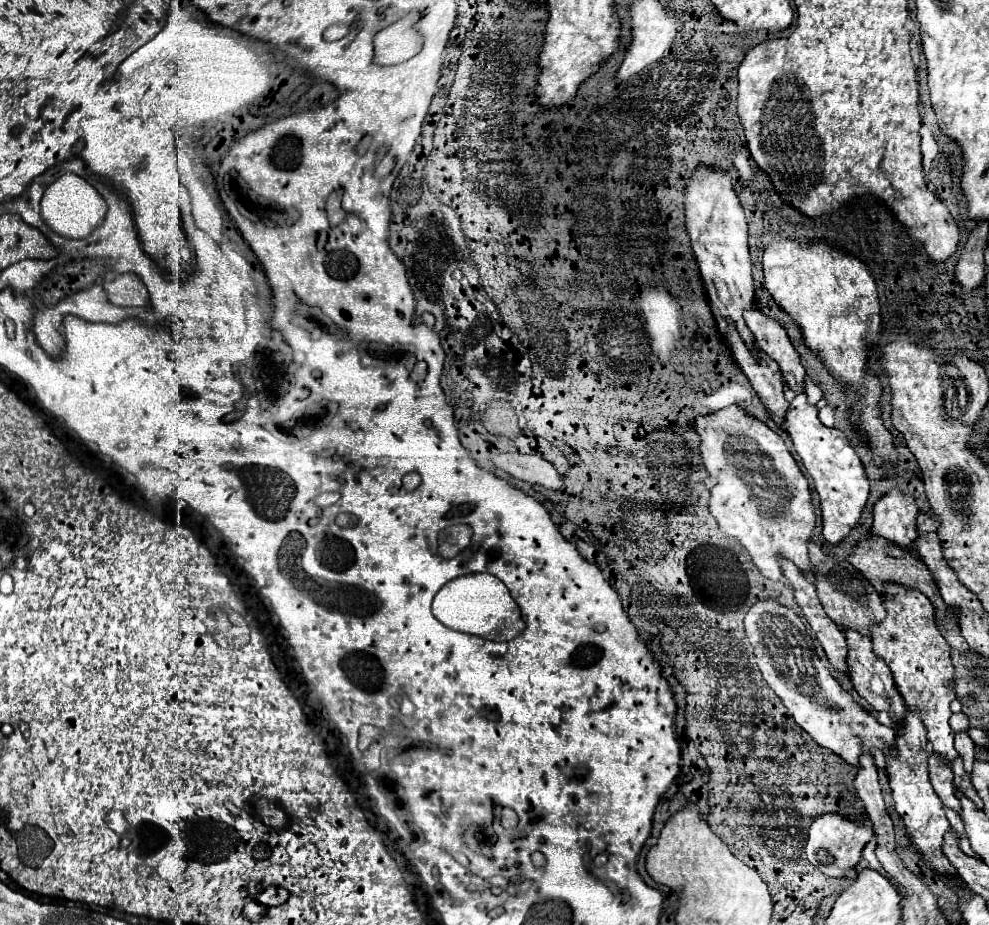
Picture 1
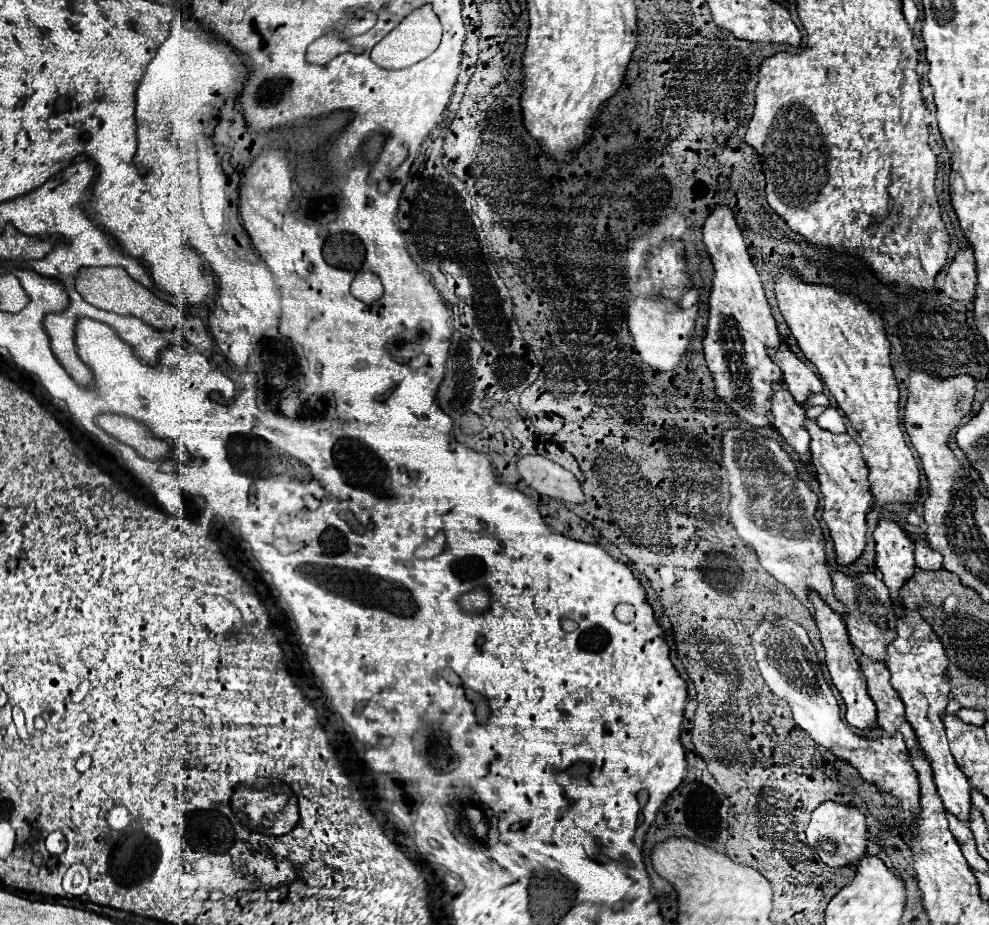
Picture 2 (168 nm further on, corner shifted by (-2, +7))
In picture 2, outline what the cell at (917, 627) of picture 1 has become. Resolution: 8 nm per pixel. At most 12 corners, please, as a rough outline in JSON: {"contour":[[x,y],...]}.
{"contour":[[919,610],[897,618],[891,686],[943,804],[969,820],[947,744],[947,652]]}

